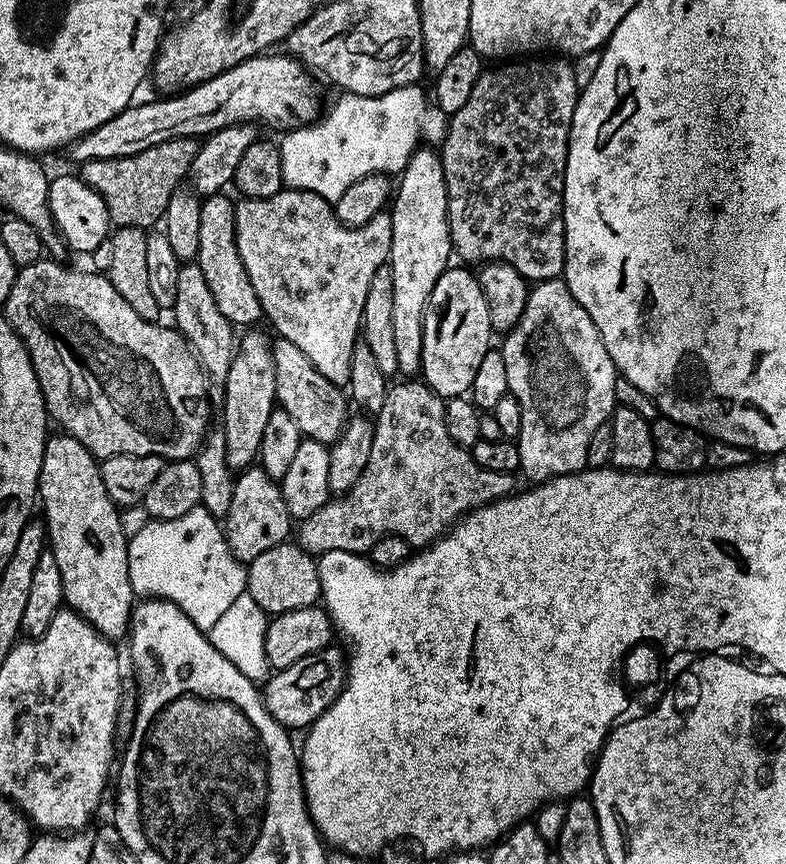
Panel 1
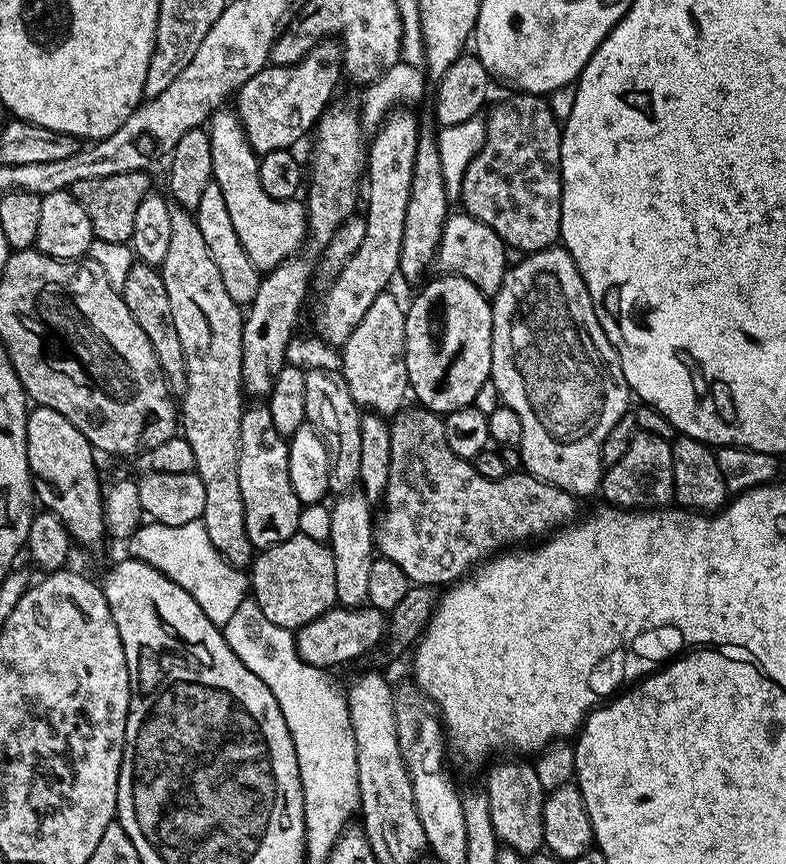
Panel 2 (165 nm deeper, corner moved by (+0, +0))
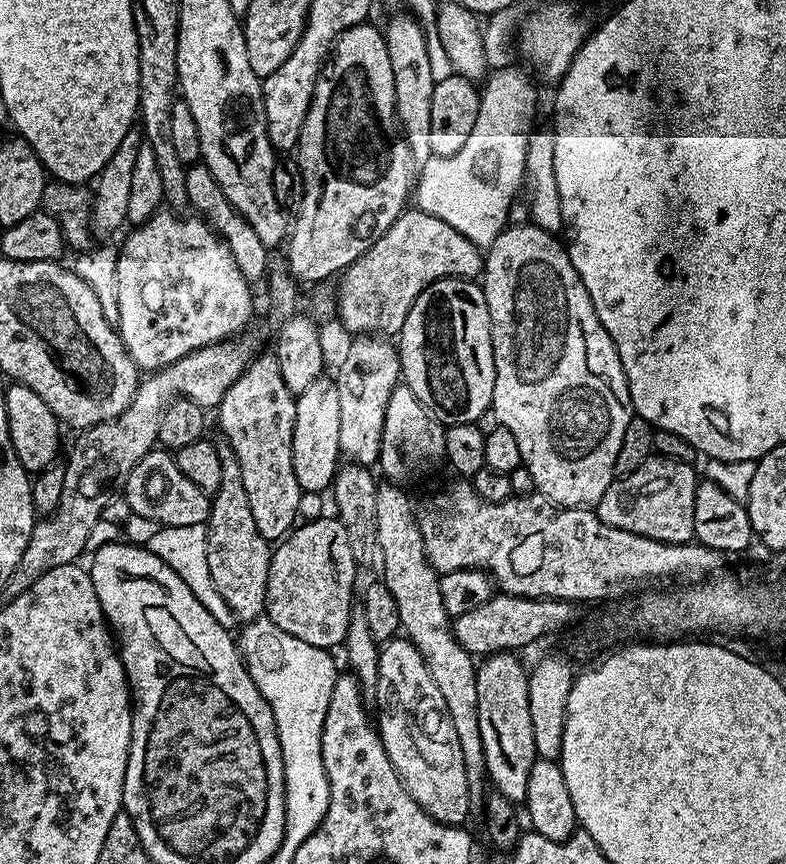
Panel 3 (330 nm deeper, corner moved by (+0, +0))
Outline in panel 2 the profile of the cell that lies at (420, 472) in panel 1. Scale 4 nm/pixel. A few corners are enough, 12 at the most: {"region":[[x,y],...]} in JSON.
{"region":[[423,406],[390,420],[379,555],[416,586],[577,519],[523,470],[482,478]]}

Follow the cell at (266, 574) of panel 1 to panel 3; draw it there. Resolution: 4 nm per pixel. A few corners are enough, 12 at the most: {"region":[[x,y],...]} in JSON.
{"region":[[338,518],[273,547],[266,616],[310,646],[350,630],[358,565]]}

